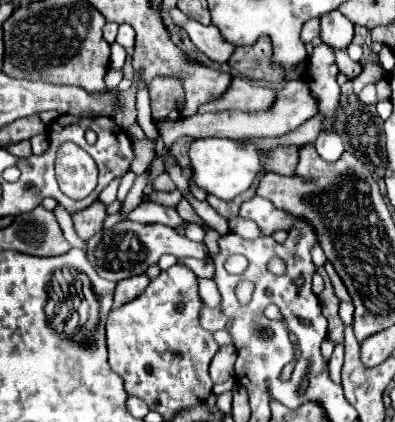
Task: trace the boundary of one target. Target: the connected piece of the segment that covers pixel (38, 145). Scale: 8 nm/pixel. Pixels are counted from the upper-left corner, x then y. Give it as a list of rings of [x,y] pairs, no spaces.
[[[40,133],[33,136],[30,139],[30,143],[32,146],[33,154],[40,155],[44,153],[49,147],[49,139],[47,133]]]

